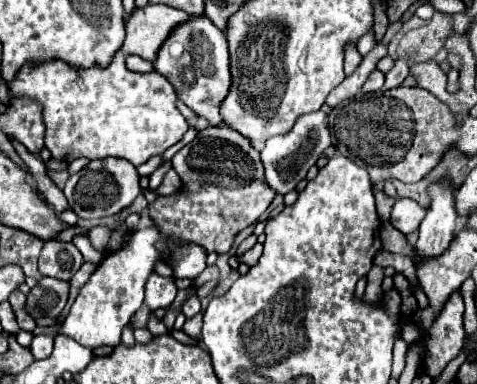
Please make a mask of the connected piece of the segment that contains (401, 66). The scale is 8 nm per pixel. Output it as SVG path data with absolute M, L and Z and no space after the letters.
M400 59L396 61L396 65L386 73L386 83L384 83L384 89L392 89L392 87L400 87L402 81L406 79L408 75L408 63L406 59Z

